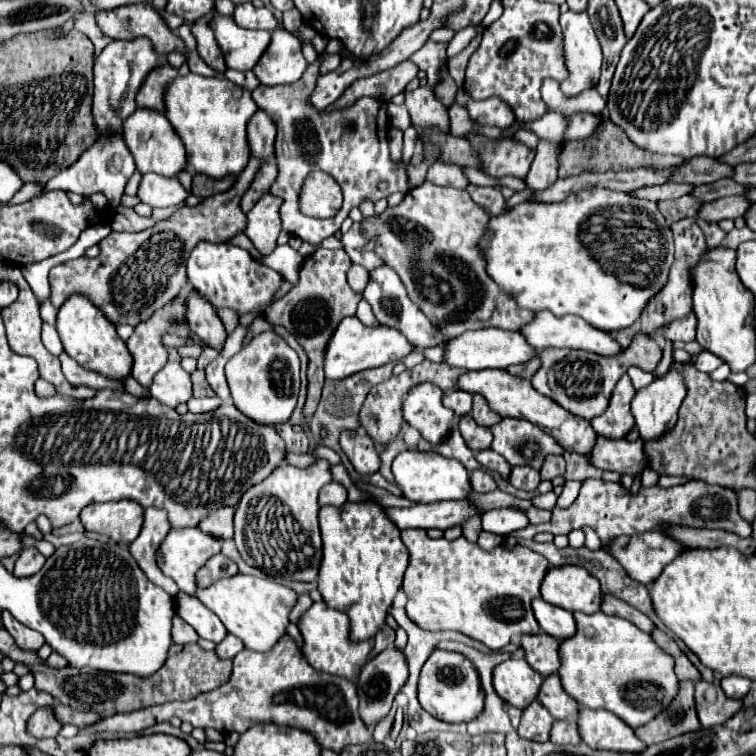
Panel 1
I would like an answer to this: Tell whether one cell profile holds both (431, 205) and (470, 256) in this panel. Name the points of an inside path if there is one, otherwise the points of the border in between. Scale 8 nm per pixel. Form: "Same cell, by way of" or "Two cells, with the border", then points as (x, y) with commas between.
Same cell, by way of (444, 240), (445, 247)

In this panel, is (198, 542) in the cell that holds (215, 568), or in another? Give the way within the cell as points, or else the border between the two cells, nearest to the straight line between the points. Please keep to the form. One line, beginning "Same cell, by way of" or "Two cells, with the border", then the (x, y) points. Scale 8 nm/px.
Two cells, with the border (197, 588), (197, 583), (195, 582), (196, 573), (198, 573), (198, 571), (214, 555), (221, 553)

